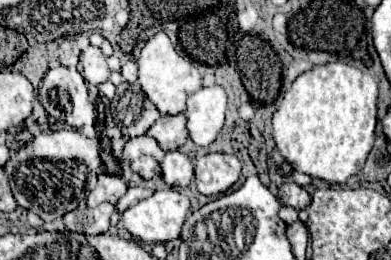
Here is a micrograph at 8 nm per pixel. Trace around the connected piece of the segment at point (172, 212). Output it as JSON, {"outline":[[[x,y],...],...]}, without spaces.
{"outline":[[[162,190],[162,192],[154,192],[150,198],[140,200],[138,204],[134,204],[132,208],[124,210],[120,214],[120,220],[124,222],[124,228],[140,242],[144,244],[158,244],[158,242],[168,242],[180,236],[182,224],[186,220],[186,214],[190,210],[190,200],[188,196],[180,194],[178,190]]]}

